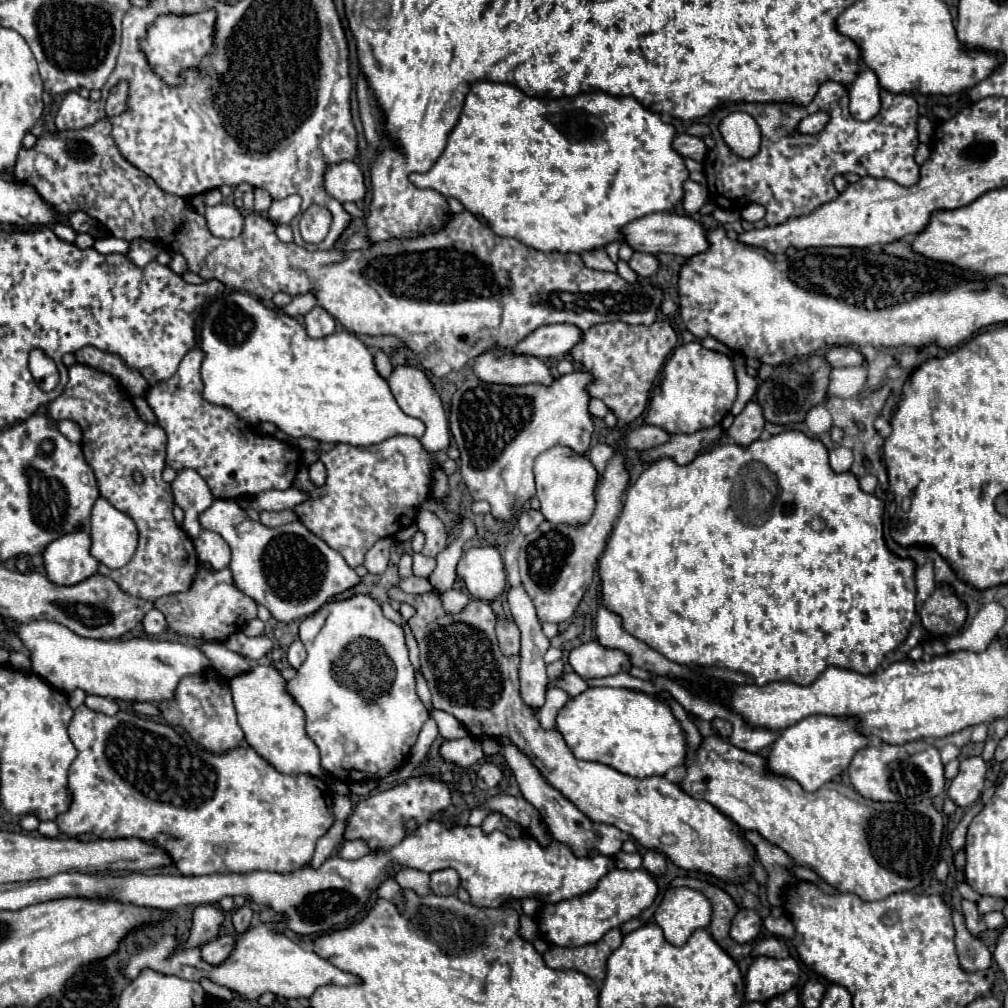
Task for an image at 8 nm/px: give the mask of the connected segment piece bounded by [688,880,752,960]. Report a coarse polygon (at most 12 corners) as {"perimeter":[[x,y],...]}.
{"perimeter":[[690,882],[712,904],[710,934],[734,960],[752,952],[728,936],[734,900],[708,882]]}

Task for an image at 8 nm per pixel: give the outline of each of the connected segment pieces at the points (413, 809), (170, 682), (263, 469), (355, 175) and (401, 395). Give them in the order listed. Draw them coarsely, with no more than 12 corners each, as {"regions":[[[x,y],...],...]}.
{"regions":[[[410,778],[354,808],[346,840],[386,852],[450,806],[444,782]],[[48,620],[16,632],[60,692],[160,702],[210,668],[196,646],[94,640]],[[202,348],[146,400],[214,498],[292,486],[300,450],[202,398]],[[354,162],[324,174],[326,192],[338,202],[362,202],[364,174]],[[394,366],[388,384],[398,406],[426,424],[430,452],[450,444],[448,418],[428,374]]]}

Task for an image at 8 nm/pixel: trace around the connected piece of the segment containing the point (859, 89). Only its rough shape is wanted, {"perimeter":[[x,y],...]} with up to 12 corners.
{"perimeter":[[870,68],[850,86],[850,114],[870,120],[880,110],[880,84]]}

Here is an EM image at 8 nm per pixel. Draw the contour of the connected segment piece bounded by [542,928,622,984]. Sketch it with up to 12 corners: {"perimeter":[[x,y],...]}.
{"perimeter":[[620,928],[594,944],[550,946],[550,968],[574,968],[602,984],[606,962],[620,944]]}

